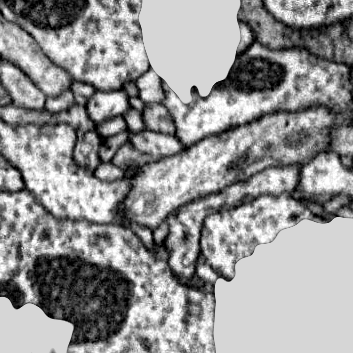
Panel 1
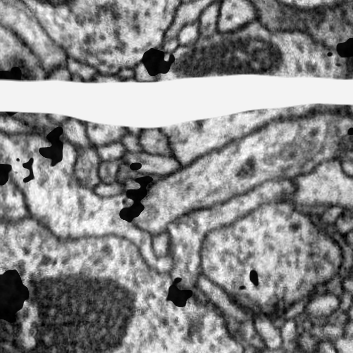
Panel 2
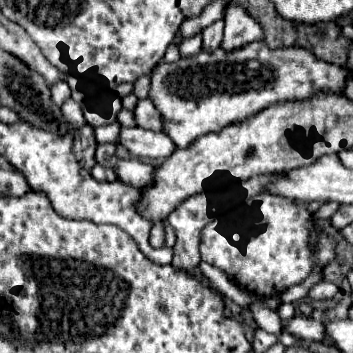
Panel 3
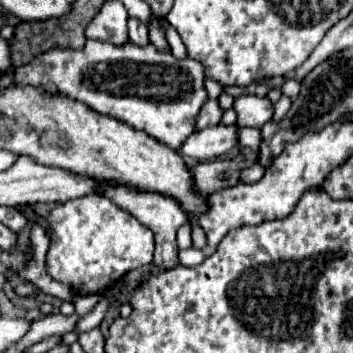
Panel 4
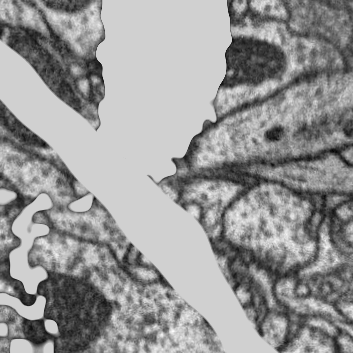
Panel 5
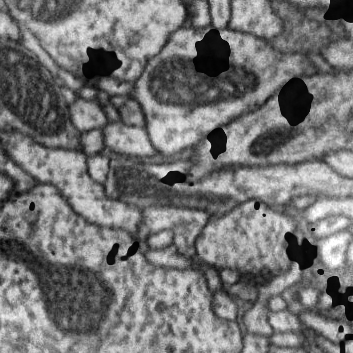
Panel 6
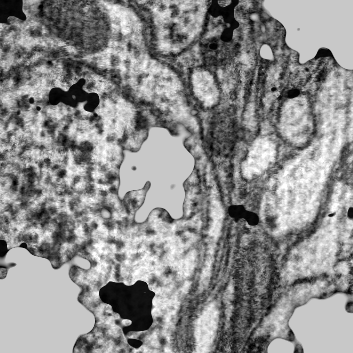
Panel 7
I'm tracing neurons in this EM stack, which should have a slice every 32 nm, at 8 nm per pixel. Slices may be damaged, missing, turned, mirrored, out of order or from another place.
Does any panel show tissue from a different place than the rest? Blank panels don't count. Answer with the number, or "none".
7

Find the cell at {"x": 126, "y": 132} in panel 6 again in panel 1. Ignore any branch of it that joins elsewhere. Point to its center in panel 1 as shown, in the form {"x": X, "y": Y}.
{"x": 157, "y": 145}

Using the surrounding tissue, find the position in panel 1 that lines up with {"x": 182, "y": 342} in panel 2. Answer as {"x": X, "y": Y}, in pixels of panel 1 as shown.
{"x": 181, "y": 326}

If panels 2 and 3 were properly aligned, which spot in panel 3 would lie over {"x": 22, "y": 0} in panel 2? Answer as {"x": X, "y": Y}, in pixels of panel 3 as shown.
{"x": 24, "y": 28}

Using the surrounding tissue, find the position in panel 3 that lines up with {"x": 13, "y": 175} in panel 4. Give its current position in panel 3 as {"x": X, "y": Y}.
{"x": 339, "y": 175}

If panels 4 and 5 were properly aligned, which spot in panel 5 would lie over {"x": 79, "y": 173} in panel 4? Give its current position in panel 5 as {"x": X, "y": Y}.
{"x": 284, "y": 162}

